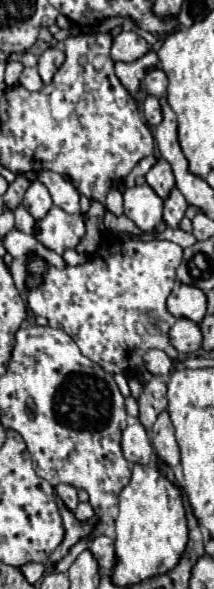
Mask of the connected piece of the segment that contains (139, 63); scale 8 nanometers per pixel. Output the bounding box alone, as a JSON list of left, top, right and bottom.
[115,50,159,94]

